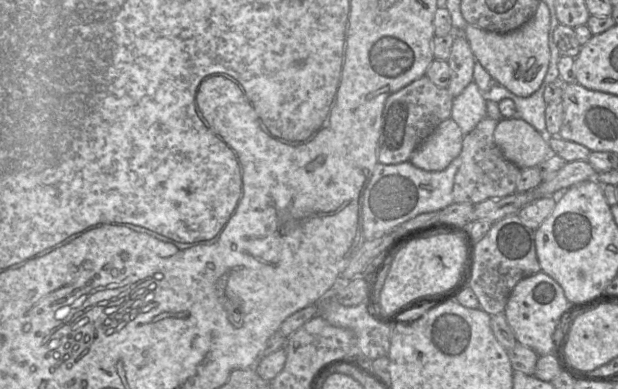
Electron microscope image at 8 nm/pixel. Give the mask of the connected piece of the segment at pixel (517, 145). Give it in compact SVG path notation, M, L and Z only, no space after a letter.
M503 118L494 131L494 141L507 160L519 169L533 168L551 156L550 134L541 134L521 118Z

